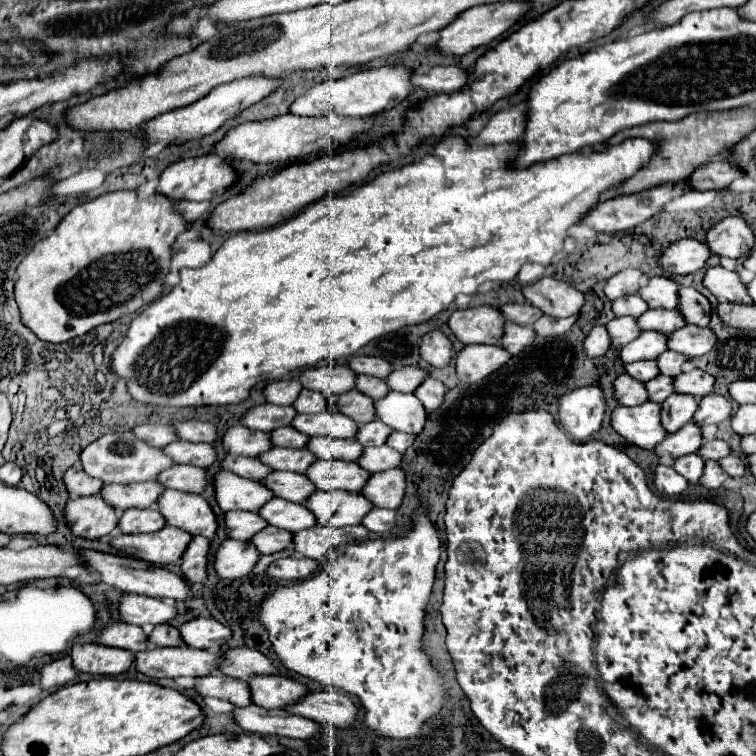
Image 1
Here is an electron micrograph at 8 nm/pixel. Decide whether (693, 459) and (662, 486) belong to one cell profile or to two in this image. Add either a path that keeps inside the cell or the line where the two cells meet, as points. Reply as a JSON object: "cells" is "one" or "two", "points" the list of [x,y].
{"cells":"two","points":[[671,464],[673,470],[677,472],[678,475],[683,476],[683,478],[685,478],[685,480],[687,480],[687,482],[690,485]]}

